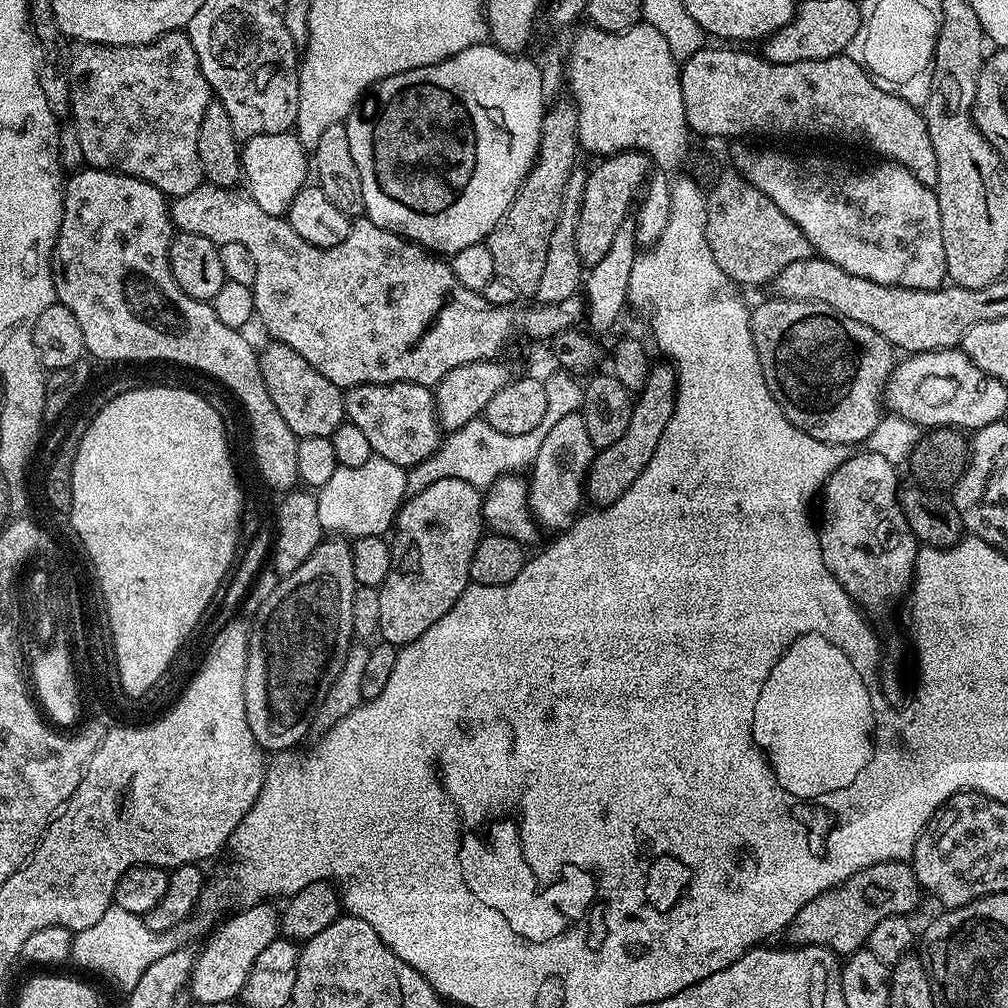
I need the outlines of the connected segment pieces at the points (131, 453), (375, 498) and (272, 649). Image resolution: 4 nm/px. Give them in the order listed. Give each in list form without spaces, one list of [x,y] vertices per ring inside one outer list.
[[[165,390],[164,394],[158,396],[128,396],[128,404],[124,402],[124,396],[120,396],[120,404],[112,404],[110,410],[98,410],[98,414],[92,417],[84,443],[74,458],[71,525],[89,556],[96,582],[104,595],[114,653],[114,673],[120,680],[120,689],[125,697],[144,696],[163,678],[164,671],[171,666],[176,651],[184,644],[184,639],[195,630],[204,611],[213,607],[216,591],[224,580],[224,575],[234,567],[238,556],[236,543],[240,540],[242,484],[237,477],[232,456],[224,452],[224,438],[225,436],[218,434],[218,421],[207,403],[194,402],[194,398],[187,393]]]
[[[373,454],[362,466],[338,466],[333,477],[326,482],[324,487],[317,489],[316,501],[318,502],[318,520],[321,529],[328,534],[344,538],[359,538],[362,536],[385,535],[393,527],[396,513],[403,504],[407,495],[407,471],[390,462],[389,459]]]
[[[340,538],[321,539],[320,545],[314,550],[314,554],[310,554],[310,558],[306,558],[306,562],[302,562],[302,566],[298,566],[298,570],[294,570],[288,576],[277,579],[275,582],[277,584],[269,590],[268,597],[257,606],[256,617],[250,620],[250,627],[248,629],[248,653],[246,654],[246,682],[244,683],[246,722],[250,722],[250,734],[254,734],[256,741],[258,741],[265,753],[268,754],[279,754],[295,749],[299,745],[296,743],[307,732],[311,733],[313,731],[315,714],[319,710],[322,700],[326,698],[326,690],[330,690],[330,686],[334,686],[334,678],[338,678],[338,674],[348,657],[348,650],[354,643],[351,611],[354,607],[354,596],[357,592],[358,585],[354,578],[354,560],[352,558],[351,547]]]

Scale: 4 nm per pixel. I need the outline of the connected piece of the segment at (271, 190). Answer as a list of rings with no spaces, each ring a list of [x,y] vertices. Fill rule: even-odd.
[[[295,131],[279,132],[278,134],[258,134],[257,136],[247,137],[243,141],[240,154],[240,166],[242,169],[242,180],[246,187],[247,195],[251,196],[266,214],[271,216],[284,216],[288,207],[294,202],[294,198],[302,191],[310,180],[310,156]]]

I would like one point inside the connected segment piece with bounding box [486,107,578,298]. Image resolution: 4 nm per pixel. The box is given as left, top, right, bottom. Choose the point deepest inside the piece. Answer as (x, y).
(518, 244)

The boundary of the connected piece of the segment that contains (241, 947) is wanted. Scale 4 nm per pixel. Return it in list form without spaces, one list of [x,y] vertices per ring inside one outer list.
[[[261,902],[236,910],[215,925],[214,931],[207,937],[209,940],[205,942],[204,949],[195,953],[192,962],[190,987],[192,999],[197,1005],[224,1004],[227,1000],[235,1001],[239,997],[254,962],[258,962],[258,954],[262,954],[262,950],[266,950],[266,946],[278,938],[278,912],[272,906],[271,903]]]

